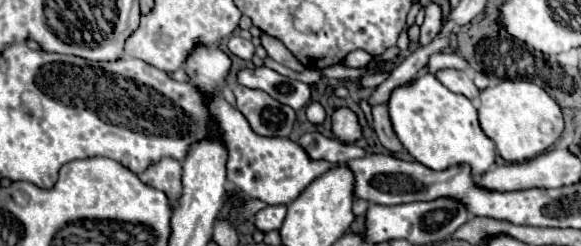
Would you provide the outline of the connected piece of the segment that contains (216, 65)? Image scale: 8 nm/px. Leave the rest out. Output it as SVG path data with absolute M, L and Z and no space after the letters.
M195 47L187 57L185 69L191 83L197 85L205 95L217 93L217 83L223 83L231 67L231 59L219 47Z

